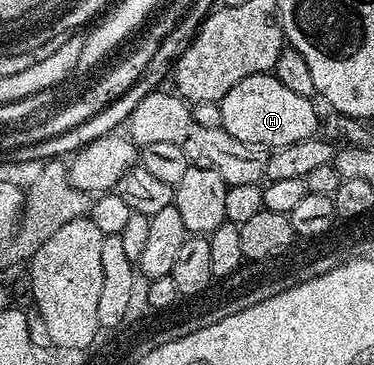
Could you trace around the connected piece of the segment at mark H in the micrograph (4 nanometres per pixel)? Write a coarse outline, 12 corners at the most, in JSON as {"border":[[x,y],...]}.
{"border":[[272,73],[220,101],[222,128],[259,149],[320,131],[315,100]]}

